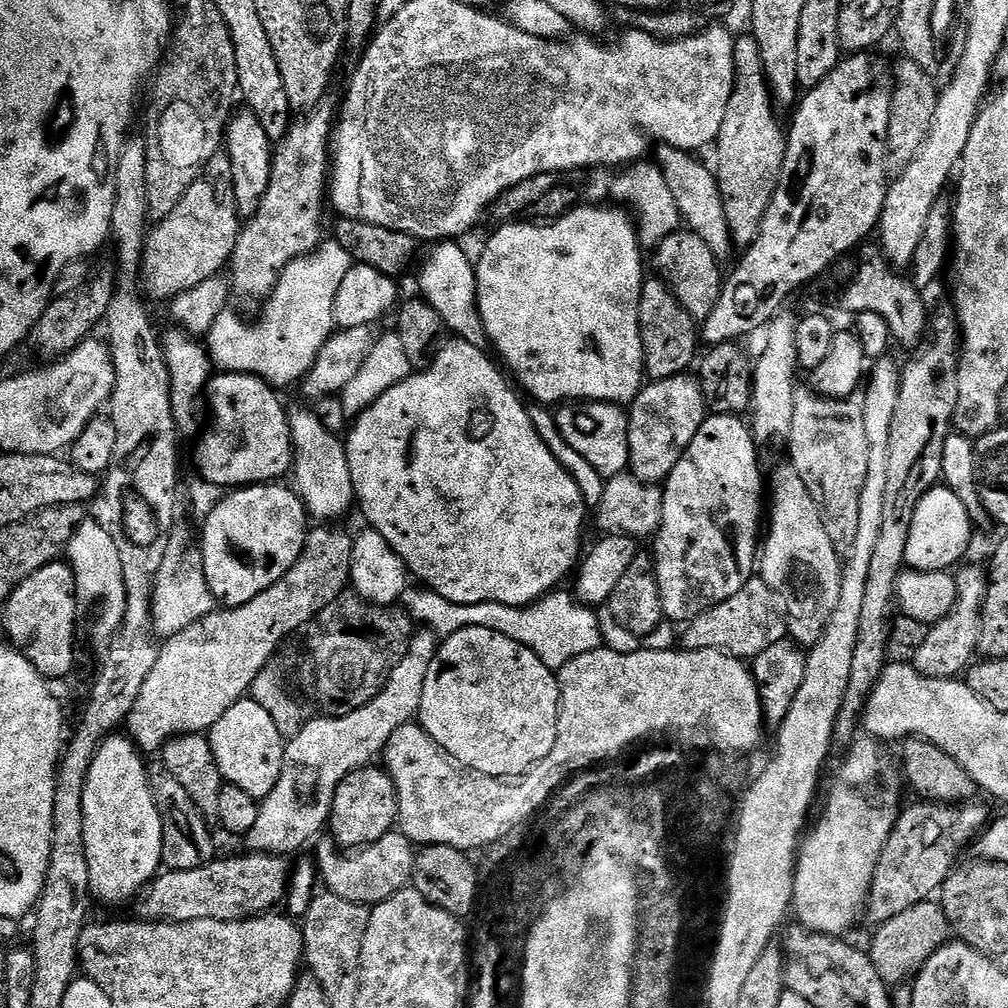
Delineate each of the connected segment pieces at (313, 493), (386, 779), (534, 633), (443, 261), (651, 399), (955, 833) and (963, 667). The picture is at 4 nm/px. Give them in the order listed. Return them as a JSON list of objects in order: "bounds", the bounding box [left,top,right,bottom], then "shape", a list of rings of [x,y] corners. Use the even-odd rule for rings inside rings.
[{"bounds":[288,407,357,522],"shape":[[[293,407],[288,414],[288,425],[292,431],[294,449],[290,476],[296,479],[295,491],[303,500],[309,517],[316,519],[317,516],[320,522],[340,522],[357,503],[345,441],[331,433],[311,407]]]},{"bounds":[330,766,399,850],"shape":[[[380,766],[359,768],[342,781],[334,794],[330,821],[331,839],[345,850],[378,842],[378,838],[382,838],[397,827],[399,811],[396,787],[387,771]]]},{"bounds":[402,586,602,670],"shape":[[[412,586],[405,592],[402,604],[417,625],[427,626],[437,637],[450,637],[463,628],[494,630],[538,654],[546,667],[559,670],[566,666],[566,662],[592,652],[602,644],[600,620],[592,613],[595,611],[589,605],[581,604],[571,591],[564,591],[553,590],[535,604],[515,608],[498,602],[459,604],[442,598],[442,594],[427,586]]]},{"bounds":[419,242,492,352],"shape":[[[440,242],[428,256],[424,269],[420,272],[419,295],[427,300],[438,314],[442,314],[444,324],[455,339],[465,340],[470,346],[488,352],[492,339],[486,334],[482,314],[476,306],[476,265],[473,257],[468,257],[456,242]]]},{"bounds":[628,374,709,485],"shape":[[[685,374],[645,383],[628,412],[628,467],[631,475],[644,484],[659,485],[667,480],[690,442],[694,442],[694,434],[698,434],[709,412],[700,381],[695,375]]]},{"bounds":[866,799,990,926],"shape":[[[921,799],[916,802],[918,804],[912,804],[909,808],[907,805],[901,811],[882,850],[882,858],[878,858],[868,891],[866,920],[868,916],[872,926],[890,922],[890,918],[902,914],[902,910],[910,910],[910,906],[918,906],[923,900],[931,900],[939,893],[957,867],[956,859],[975,845],[990,823],[987,806],[977,800],[936,803]]]},{"bounds":[914,568,988,680],"shape":[[[964,568],[955,573],[956,605],[946,618],[928,629],[928,637],[918,650],[914,667],[923,676],[950,680],[967,673],[970,665],[977,659],[980,647],[980,620],[984,610],[984,599],[988,594],[987,571],[980,568]]]}]

